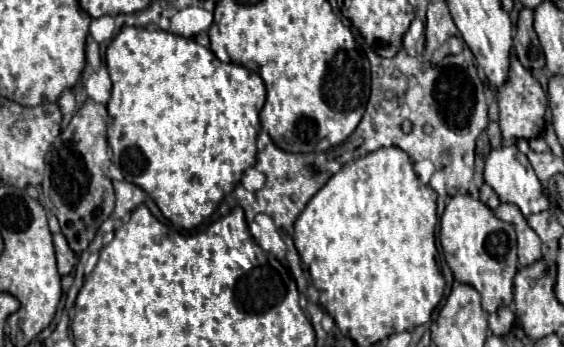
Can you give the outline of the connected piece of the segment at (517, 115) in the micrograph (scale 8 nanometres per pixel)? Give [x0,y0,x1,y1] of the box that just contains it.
[496,56,548,142]

